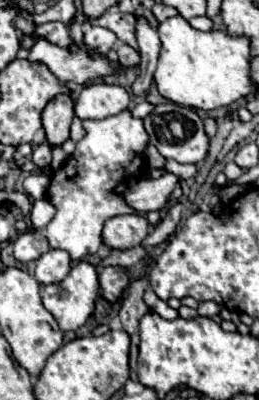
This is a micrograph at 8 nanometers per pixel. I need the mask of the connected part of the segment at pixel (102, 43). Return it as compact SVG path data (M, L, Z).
M85 25L85 45L89 49L97 49L99 53L107 55L107 51L115 45L117 35L105 27L93 27L93 25Z

